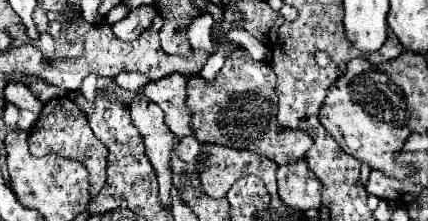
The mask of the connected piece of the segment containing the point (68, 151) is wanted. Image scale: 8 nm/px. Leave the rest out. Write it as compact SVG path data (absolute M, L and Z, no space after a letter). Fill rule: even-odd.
M58 98L58 100L50 100L38 122L34 124L32 132L30 132L30 152L34 156L46 156L46 154L58 154L62 158L70 158L70 160L78 160L86 166L88 174L90 174L90 182L92 182L92 190L90 196L96 196L104 184L106 184L106 156L108 156L108 148L94 136L92 128L88 126L86 116L80 112L80 108L70 102L68 98Z

